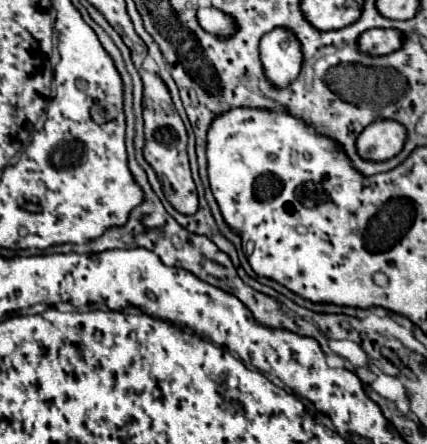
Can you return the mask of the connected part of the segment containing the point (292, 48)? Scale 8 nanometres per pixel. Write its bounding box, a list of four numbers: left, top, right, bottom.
[261,28,303,86]

